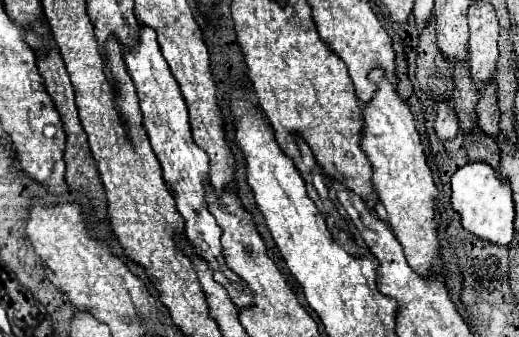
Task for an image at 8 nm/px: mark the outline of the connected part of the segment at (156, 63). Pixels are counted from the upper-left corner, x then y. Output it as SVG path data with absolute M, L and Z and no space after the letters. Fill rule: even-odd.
M140 24L140 38L128 50L124 48L124 62L126 62L126 70L128 70L130 78L134 80L138 100L140 100L140 110L144 116L144 128L146 128L146 134L150 138L152 150L154 150L156 158L160 160L162 176L164 176L166 185L176 200L178 212L186 220L186 236L190 238L192 246L196 248L196 254L202 254L202 258L208 260L208 266L214 270L214 280L224 284L230 300L238 308L248 306L252 302L252 292L246 288L244 280L240 276L236 276L226 266L224 256L222 256L222 248L220 248L222 230L216 224L214 216L206 208L204 184L208 182L208 170L210 170L208 156L192 140L186 102L184 102L184 96L178 88L176 78L172 76L172 72L170 72L170 68L160 52L160 46L156 42L156 30ZM226 282L236 282L236 286L226 286Z

